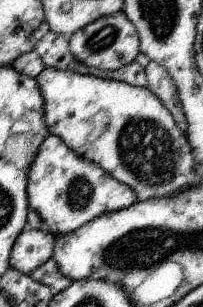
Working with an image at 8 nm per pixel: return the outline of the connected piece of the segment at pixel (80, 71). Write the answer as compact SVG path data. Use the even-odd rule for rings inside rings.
M49 31L47 35L43 35L43 39L39 39L35 43L33 49L45 69L55 69L55 71L71 71L77 75L91 75L91 77L101 77L101 79L109 79L109 81L119 81L119 83L127 83L127 85L137 85L137 87L145 87L147 85L147 77L145 77L145 69L141 65L137 65L135 61L123 69L117 71L101 71L101 69L89 69L81 63L77 63L71 55L69 49L69 39L63 35L57 35L53 31Z

